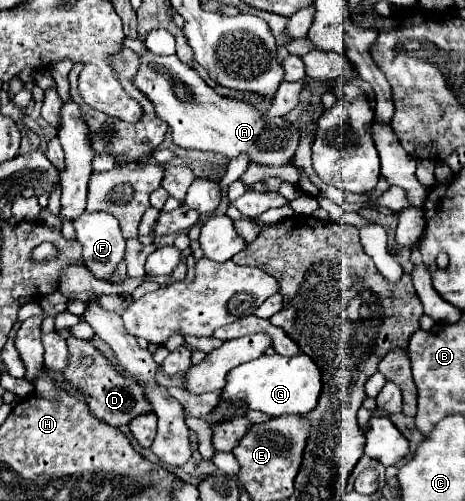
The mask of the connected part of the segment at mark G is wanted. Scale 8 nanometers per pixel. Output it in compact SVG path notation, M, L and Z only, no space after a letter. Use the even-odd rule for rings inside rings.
M274 353L270 357L262 355L250 363L242 363L238 367L234 367L228 373L226 385L222 389L220 405L216 405L216 411L212 411L208 415L208 425L214 427L222 421L244 417L246 411L250 411L250 409L258 409L272 417L304 415L316 407L320 389L322 389L320 369L308 355L304 355L304 353L296 355L296 357L282 357L278 353Z

